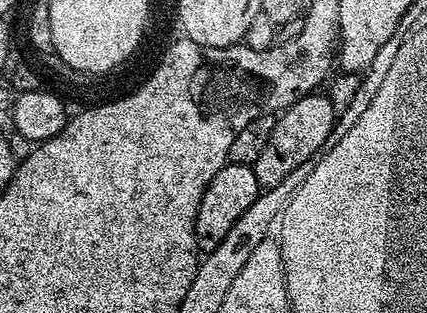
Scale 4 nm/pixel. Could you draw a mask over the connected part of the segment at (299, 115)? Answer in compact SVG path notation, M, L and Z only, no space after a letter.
M324 92L304 94L294 105L287 107L273 121L270 140L266 140L266 148L262 148L262 156L258 156L258 160L252 166L254 176L258 176L258 184L262 188L282 184L286 176L294 175L298 164L312 162L333 137L332 125L335 124L336 118L338 112Z

